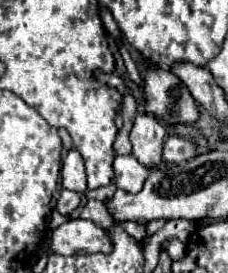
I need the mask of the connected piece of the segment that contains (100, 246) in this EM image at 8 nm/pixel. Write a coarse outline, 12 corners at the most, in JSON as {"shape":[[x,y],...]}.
{"shape":[[71,219],[53,231],[53,253],[105,253],[107,229]]}

